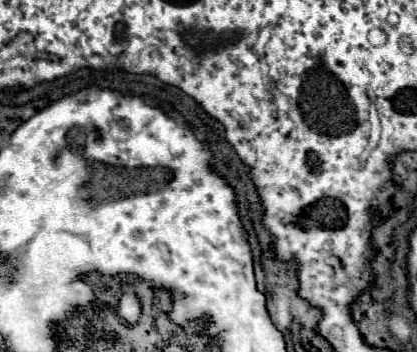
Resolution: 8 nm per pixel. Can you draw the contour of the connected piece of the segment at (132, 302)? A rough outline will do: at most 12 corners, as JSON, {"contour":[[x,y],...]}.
{"contour":[[122,281],[122,297],[116,315],[128,325],[140,319],[140,299],[128,281]]}

